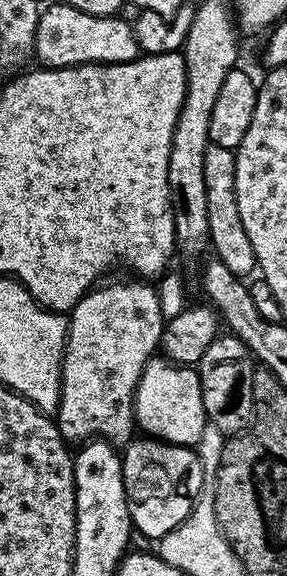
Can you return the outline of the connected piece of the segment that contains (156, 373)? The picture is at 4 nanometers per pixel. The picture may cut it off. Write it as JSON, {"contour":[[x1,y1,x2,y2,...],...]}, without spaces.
{"contour":[[160,356,152,358,135,391,135,421,147,435,172,445,186,446,191,443,190,438,198,440,208,425,198,372,193,367]]}

